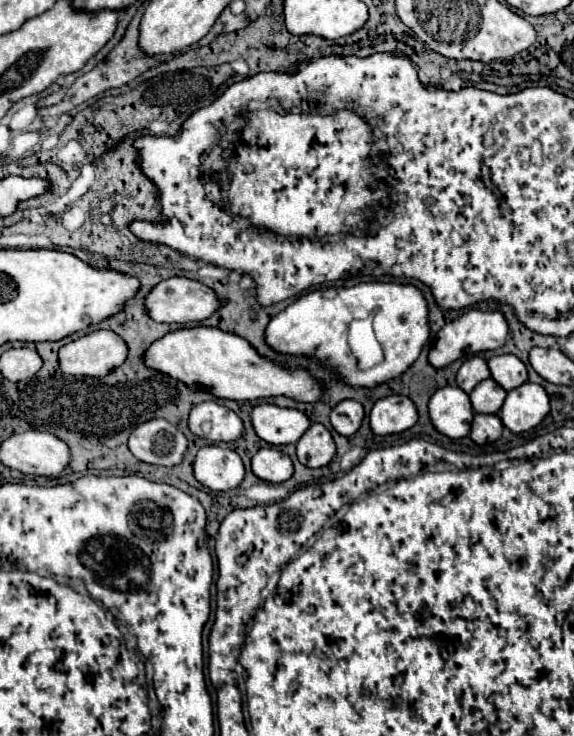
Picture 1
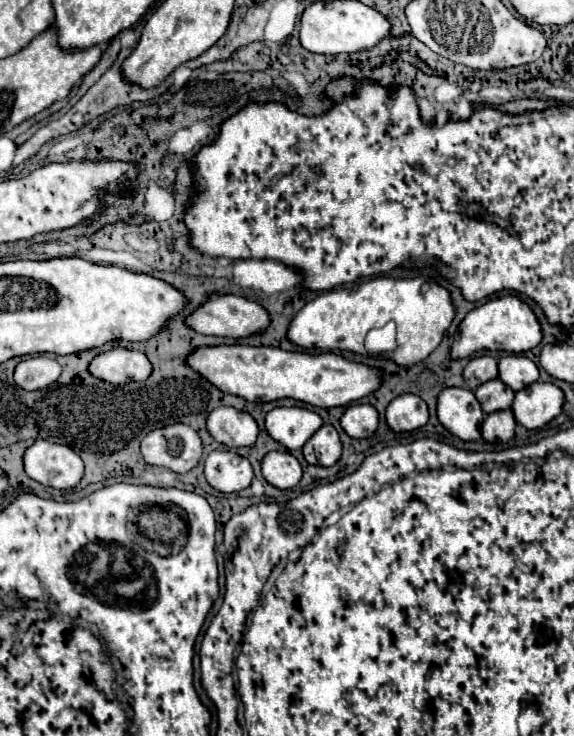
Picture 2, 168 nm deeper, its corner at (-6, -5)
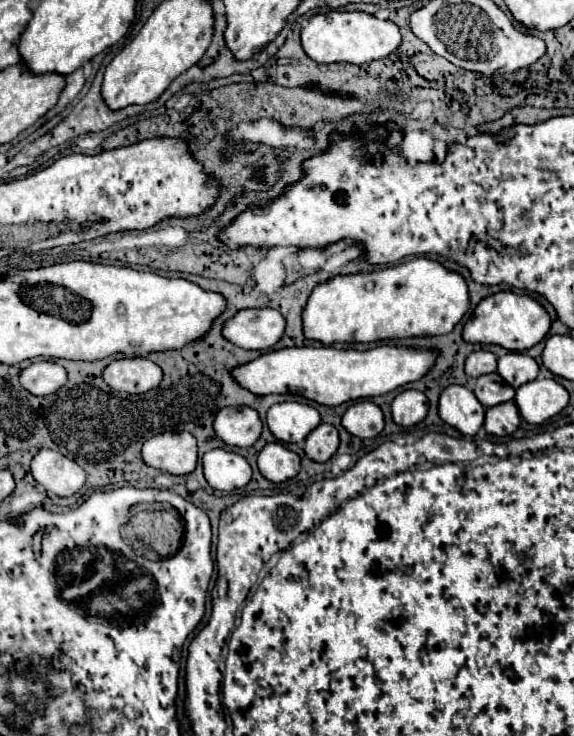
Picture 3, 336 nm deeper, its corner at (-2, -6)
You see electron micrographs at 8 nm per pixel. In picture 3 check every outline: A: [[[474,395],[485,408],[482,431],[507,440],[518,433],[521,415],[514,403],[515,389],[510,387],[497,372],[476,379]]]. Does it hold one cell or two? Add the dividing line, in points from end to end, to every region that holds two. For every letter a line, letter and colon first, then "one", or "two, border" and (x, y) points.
A: two, border (512, 400), (498, 404), (485, 408)

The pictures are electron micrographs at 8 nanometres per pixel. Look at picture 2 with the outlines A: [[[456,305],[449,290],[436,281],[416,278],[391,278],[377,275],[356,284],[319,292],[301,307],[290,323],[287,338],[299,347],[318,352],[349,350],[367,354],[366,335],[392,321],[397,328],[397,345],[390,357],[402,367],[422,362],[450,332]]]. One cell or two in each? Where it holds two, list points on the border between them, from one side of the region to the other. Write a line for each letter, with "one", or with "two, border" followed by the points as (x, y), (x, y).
A: one

